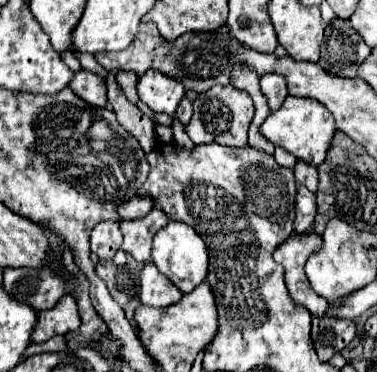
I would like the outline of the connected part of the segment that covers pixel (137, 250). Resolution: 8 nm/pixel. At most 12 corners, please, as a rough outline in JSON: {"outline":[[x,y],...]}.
{"outline":[[161,209],[121,221],[123,251],[137,261],[151,257],[153,235],[169,219]]}

